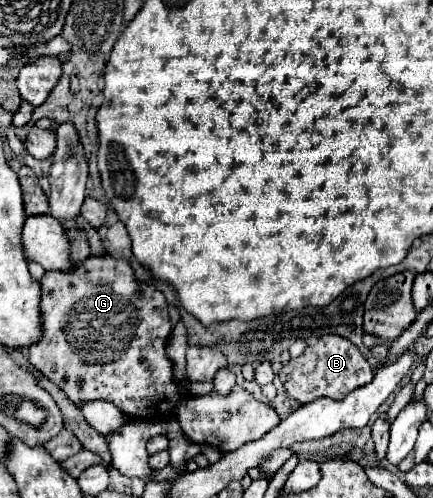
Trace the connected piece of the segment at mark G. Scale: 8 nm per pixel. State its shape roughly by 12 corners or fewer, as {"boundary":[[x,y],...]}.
{"boundary":[[126,259],[42,277],[34,371],[82,407],[168,419],[222,453],[278,413],[184,395],[160,291]]}

